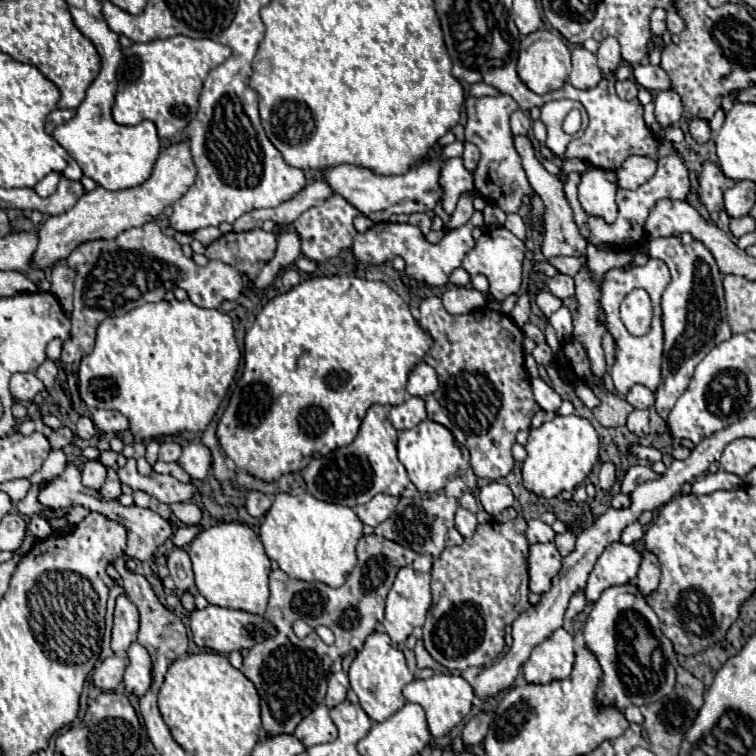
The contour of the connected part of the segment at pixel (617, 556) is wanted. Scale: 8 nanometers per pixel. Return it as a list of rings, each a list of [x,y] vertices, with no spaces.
[[[622,542],[610,544],[602,556],[598,558],[588,584],[586,584],[586,599],[594,604],[602,590],[618,584],[628,584],[636,578],[642,562],[642,554],[634,546],[626,546]]]

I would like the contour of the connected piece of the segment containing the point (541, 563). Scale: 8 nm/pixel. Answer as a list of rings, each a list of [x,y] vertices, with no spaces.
[[[554,542],[548,544],[532,544],[528,558],[530,572],[530,590],[536,594],[544,594],[552,586],[552,578],[562,568],[562,556]]]

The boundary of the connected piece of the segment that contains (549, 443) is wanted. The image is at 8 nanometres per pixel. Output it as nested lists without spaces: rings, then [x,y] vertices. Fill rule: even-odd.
[[[576,414],[572,416],[556,416],[544,422],[540,428],[530,430],[530,438],[526,444],[526,460],[522,462],[522,484],[526,490],[536,496],[554,498],[560,492],[572,492],[580,486],[592,468],[598,464],[600,442],[594,426]]]

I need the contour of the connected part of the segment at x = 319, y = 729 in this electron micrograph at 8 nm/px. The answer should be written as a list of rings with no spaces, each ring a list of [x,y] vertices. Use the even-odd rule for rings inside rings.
[[[320,704],[316,710],[312,710],[296,728],[294,736],[306,746],[314,746],[314,744],[324,744],[324,742],[332,742],[338,736],[338,730],[334,726],[334,722],[330,720],[328,708],[324,704]]]

